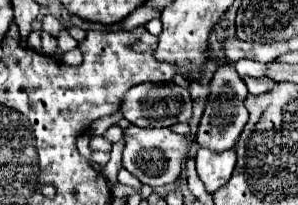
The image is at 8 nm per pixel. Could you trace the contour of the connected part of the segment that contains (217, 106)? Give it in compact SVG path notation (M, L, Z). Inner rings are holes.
M231 63L219 67L213 81L211 81L211 95L207 99L205 113L201 117L199 131L197 131L199 147L205 147L213 153L223 153L237 143L237 139L239 139L239 135L247 123L247 117L249 117L249 113L243 105L245 97L247 97L247 87L245 87L243 79L237 75L235 67Z

